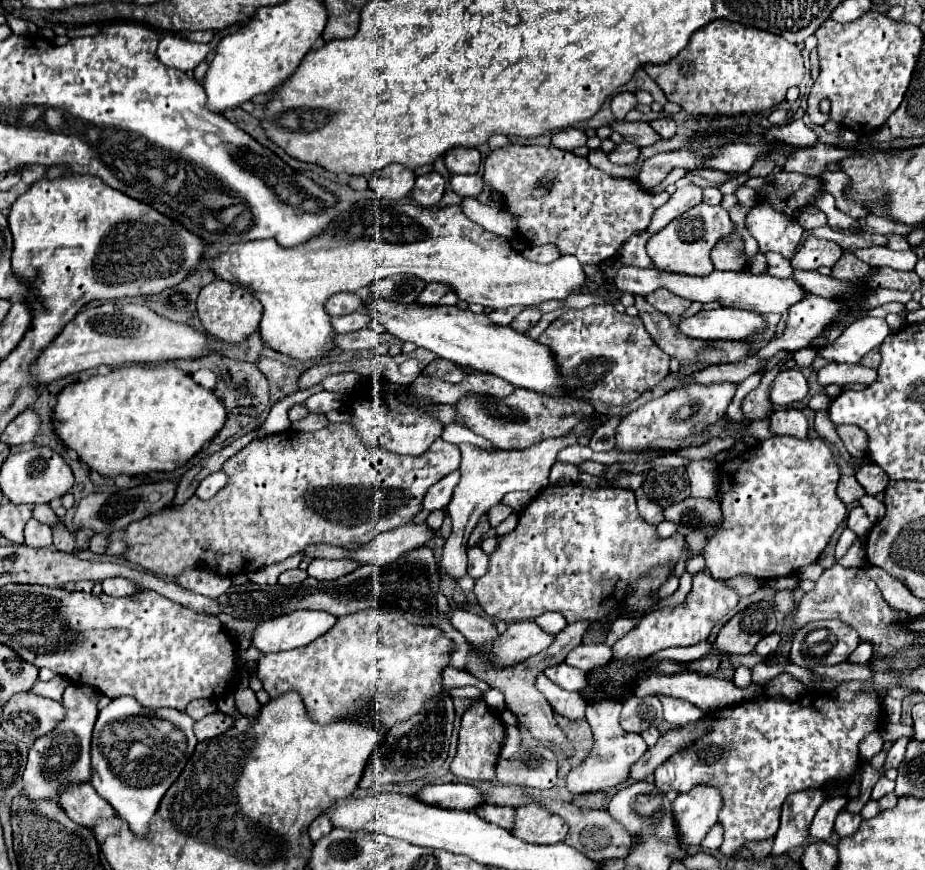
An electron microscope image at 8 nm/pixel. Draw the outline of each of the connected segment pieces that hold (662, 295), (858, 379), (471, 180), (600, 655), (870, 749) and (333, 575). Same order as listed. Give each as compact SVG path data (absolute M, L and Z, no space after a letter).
M657 289L657 291L649 293L645 299L647 299L655 309L659 309L659 311L663 311L663 313L671 313L671 315L673 315L673 313L683 315L683 311L687 309L687 307L685 307L685 299L673 295L673 293L667 291L667 289Z
M827 363L823 369L819 369L819 383L825 387L829 383L845 385L845 383L863 383L871 385L877 379L877 369L863 367L859 363Z
M477 173L475 175L453 175L449 185L461 197L479 197L483 191L483 179Z
M581 643L581 645L577 645L575 649L569 651L569 655L565 657L565 663L579 667L583 671L589 671L589 669L605 665L611 657L613 657L613 651L605 643L597 643L597 645Z
M871 733L871 737L867 737L867 739L861 741L859 749L861 749L861 755L863 755L867 761L871 761L871 757L877 755L877 753L883 749L883 739L881 739L881 735L879 735L879 733Z
M313 559L309 563L309 577L319 579L319 581L335 581L343 575L349 575L351 571L355 571L359 567L357 561L349 561L349 559L341 559L341 561L327 561L327 559Z

